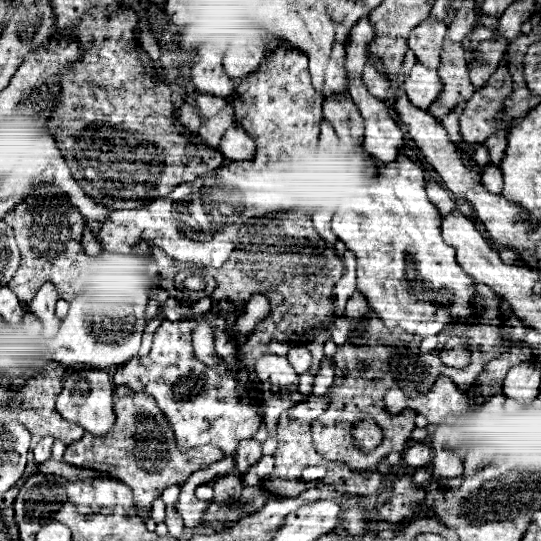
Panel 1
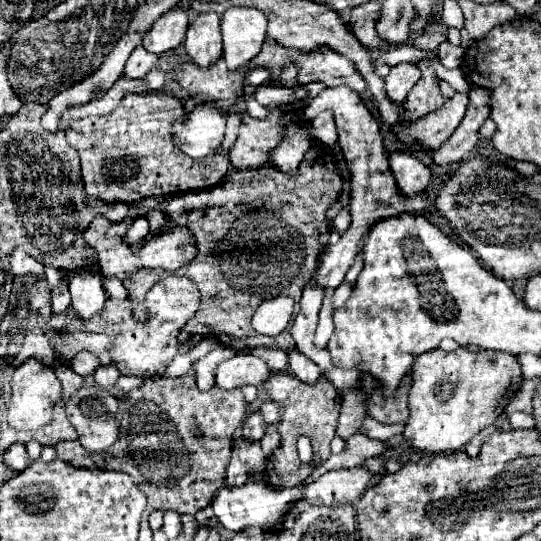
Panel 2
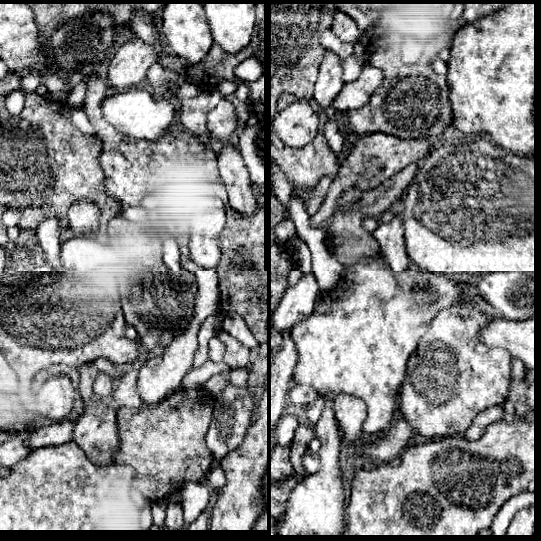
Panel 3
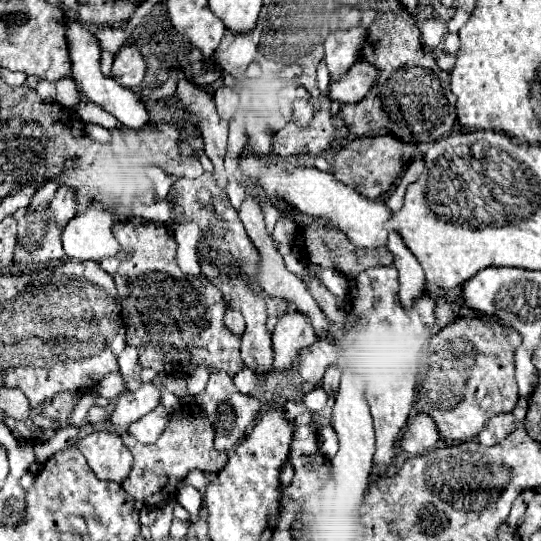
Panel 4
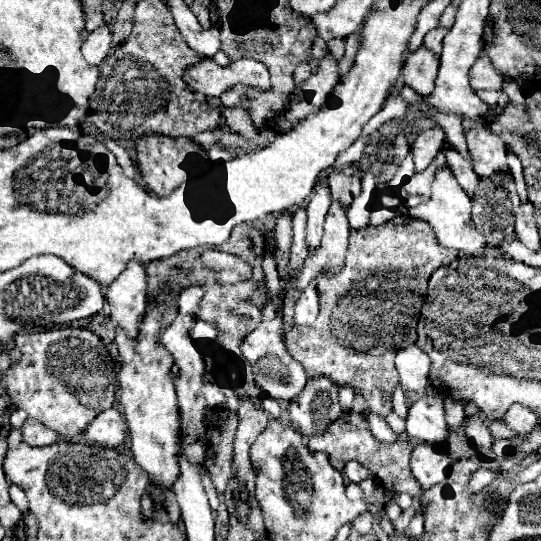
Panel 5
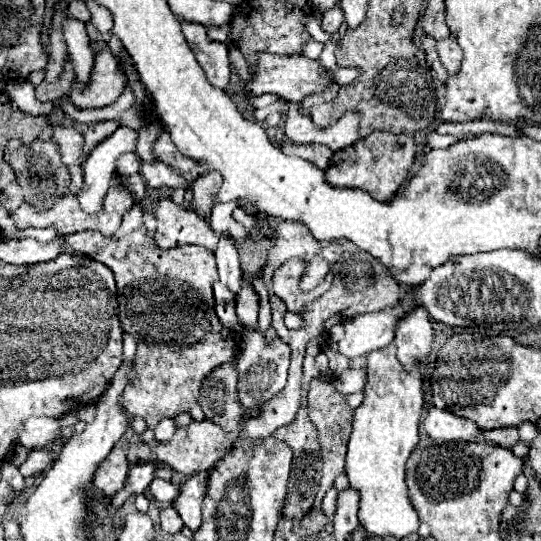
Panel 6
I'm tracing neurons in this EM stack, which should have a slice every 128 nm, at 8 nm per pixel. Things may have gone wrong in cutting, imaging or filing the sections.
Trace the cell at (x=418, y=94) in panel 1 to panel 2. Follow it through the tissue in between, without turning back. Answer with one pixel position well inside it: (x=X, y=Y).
(x=403, y=77)

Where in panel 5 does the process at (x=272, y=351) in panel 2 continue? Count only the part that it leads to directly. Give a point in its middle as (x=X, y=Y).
(x=305, y=311)

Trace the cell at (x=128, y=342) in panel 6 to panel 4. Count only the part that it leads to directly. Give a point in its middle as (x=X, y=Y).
(x=128, y=361)

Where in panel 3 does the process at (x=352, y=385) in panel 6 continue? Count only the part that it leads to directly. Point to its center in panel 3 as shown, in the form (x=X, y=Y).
(x=301, y=395)

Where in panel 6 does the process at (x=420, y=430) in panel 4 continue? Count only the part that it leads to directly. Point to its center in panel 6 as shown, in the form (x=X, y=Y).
(x=441, y=425)

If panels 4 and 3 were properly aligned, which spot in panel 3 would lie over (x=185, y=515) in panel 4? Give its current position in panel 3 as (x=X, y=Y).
(x=181, y=503)

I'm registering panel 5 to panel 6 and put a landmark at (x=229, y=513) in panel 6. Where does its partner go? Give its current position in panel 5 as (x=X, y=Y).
(x=311, y=513)

